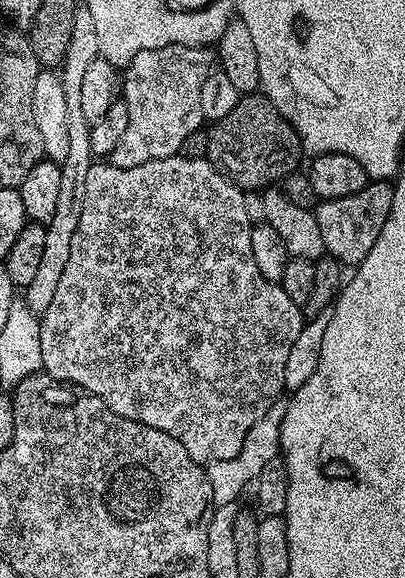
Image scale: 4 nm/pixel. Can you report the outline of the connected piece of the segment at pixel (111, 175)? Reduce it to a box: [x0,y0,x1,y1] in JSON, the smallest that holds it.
[39,153,306,465]

